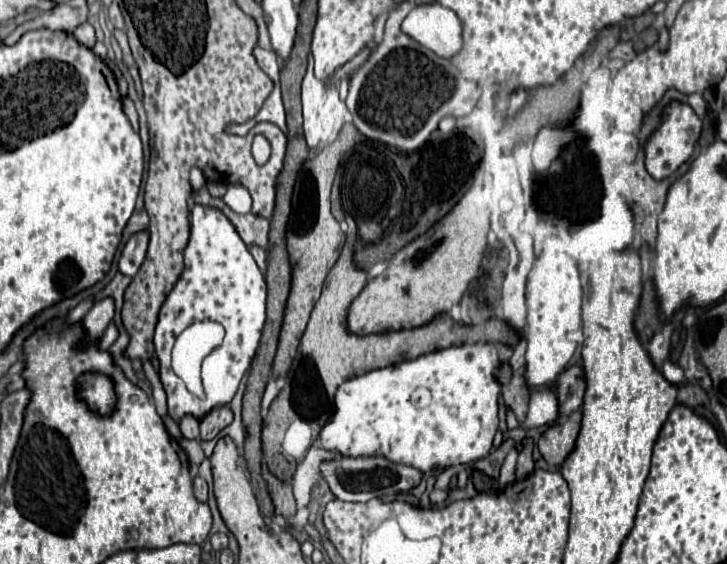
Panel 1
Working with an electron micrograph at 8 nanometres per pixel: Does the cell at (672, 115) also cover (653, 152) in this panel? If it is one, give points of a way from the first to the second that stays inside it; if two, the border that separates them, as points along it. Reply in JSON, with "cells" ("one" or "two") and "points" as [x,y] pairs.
{"cells":"one","points":[[664,135],[652,147]]}

